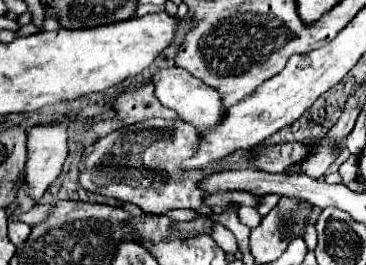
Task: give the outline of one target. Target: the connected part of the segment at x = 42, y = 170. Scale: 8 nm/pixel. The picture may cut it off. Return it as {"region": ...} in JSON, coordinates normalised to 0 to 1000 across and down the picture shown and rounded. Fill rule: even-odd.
{"region":[[[158,460],[137,475],[93,475],[77,498],[77,619],[71,619],[71,740],[104,770],[120,747],[120,725],[131,702],[158,672],[169,649],[175,596],[186,589],[186,506],[180,506],[186,460]]]}

